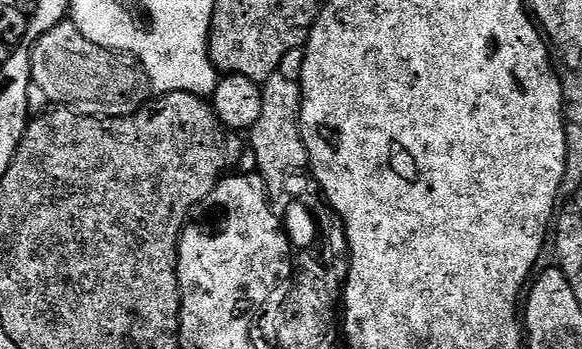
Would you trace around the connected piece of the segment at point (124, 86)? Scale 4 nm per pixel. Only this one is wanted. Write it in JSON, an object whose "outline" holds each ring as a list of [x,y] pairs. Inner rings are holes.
{"outline":[[[64,22],[53,26],[53,30],[46,32],[33,46],[31,51],[31,82],[36,89],[43,91],[43,96],[55,106],[62,106],[72,110],[94,110],[100,117],[132,116],[148,103],[149,81],[147,72],[139,61],[133,59],[128,52],[114,52],[108,48],[97,46],[77,30],[77,26]]]}

